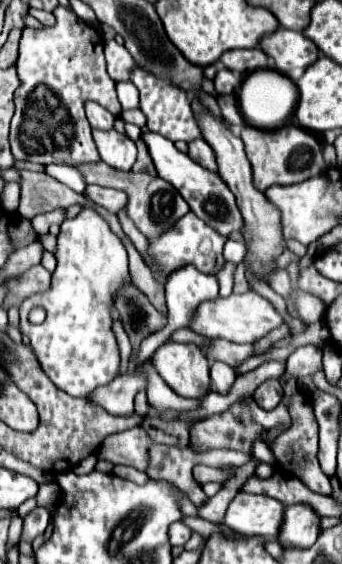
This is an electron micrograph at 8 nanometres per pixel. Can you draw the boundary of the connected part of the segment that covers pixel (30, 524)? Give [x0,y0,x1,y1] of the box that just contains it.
[21,508,49,542]

